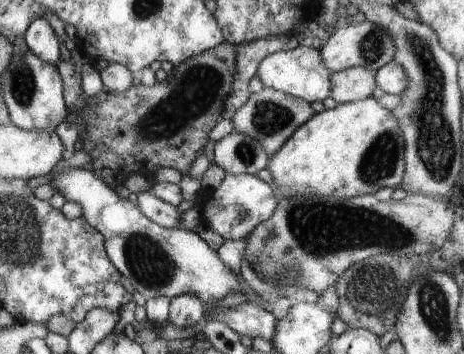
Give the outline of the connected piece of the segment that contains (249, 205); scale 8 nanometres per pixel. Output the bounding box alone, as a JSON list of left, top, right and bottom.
[201,174,278,240]

